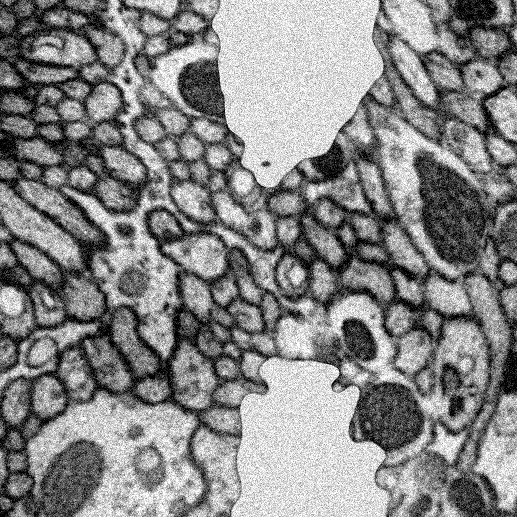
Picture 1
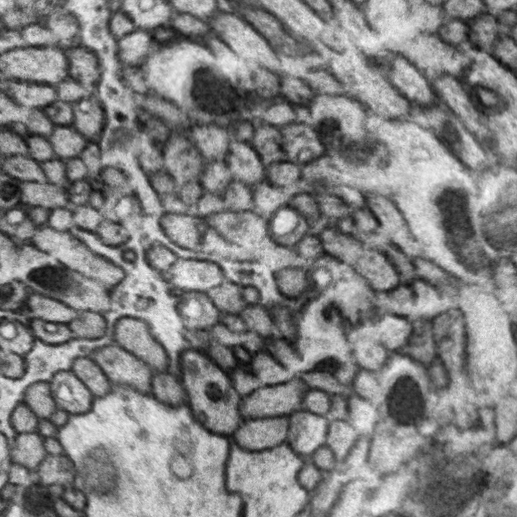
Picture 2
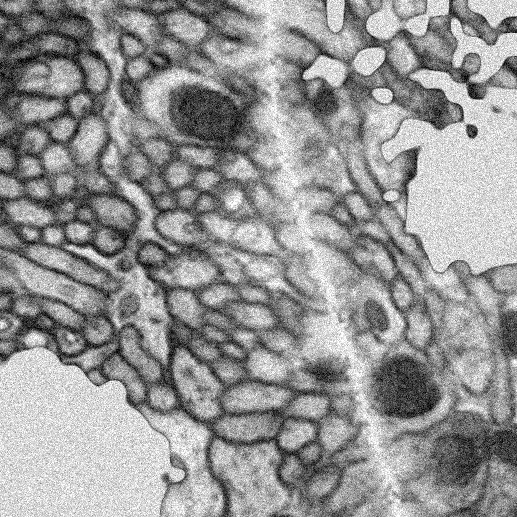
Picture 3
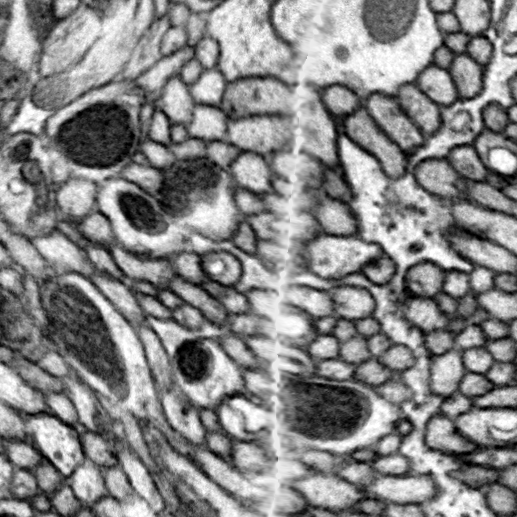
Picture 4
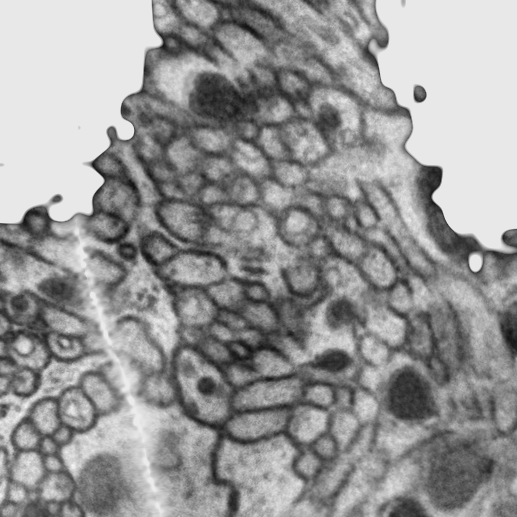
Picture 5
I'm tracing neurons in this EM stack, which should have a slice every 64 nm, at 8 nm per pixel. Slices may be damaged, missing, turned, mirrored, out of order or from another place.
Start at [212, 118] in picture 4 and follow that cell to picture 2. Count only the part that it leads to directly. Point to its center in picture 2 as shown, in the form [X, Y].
[314, 401]

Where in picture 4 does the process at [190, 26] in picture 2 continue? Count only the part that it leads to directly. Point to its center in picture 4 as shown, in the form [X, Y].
[360, 473]

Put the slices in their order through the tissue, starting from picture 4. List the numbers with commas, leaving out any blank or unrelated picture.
4, 1, 3, 5, 2

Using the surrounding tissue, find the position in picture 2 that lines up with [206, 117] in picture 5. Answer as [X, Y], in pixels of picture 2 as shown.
[200, 114]

